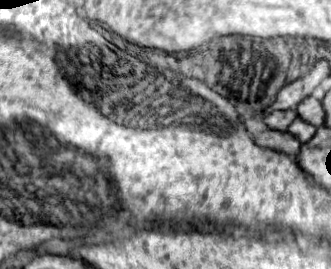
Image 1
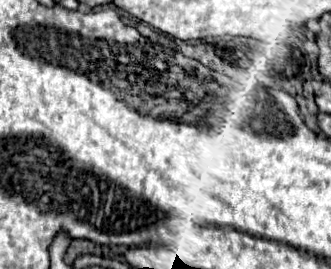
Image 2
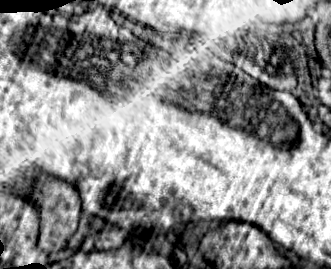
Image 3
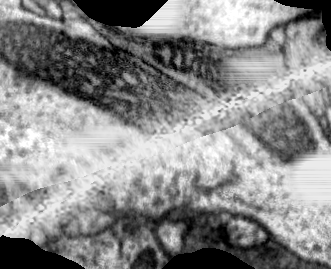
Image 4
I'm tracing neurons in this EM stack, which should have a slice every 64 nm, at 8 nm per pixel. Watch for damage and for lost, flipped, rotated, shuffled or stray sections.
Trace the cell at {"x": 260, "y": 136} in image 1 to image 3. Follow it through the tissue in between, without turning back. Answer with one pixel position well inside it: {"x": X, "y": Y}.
{"x": 330, "y": 119}

